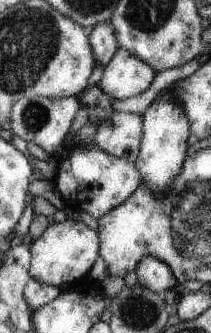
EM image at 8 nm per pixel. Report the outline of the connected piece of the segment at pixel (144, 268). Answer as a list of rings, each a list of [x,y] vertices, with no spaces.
[[[145,256],[139,260],[136,270],[138,285],[165,295],[169,290],[178,290],[178,281],[171,268],[159,258]]]

